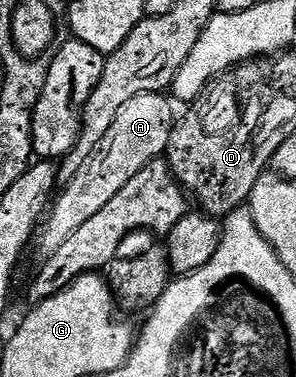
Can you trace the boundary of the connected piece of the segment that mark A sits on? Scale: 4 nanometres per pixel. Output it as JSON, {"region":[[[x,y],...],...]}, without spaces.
{"region":[[[144,93],[135,95],[135,99],[123,103],[123,107],[119,107],[111,127],[107,127],[107,135],[103,135],[103,143],[99,143],[99,147],[95,147],[95,151],[91,155],[91,159],[87,159],[87,163],[83,163],[83,167],[79,167],[75,179],[64,182],[63,188],[56,194],[35,241],[38,258],[44,259],[55,255],[55,251],[59,251],[59,247],[63,247],[63,243],[67,243],[67,239],[71,239],[71,235],[75,235],[75,231],[79,231],[79,227],[83,227],[83,223],[87,223],[87,219],[93,218],[102,207],[107,207],[107,203],[111,203],[111,199],[115,199],[115,195],[119,195],[119,191],[123,191],[123,187],[127,187],[127,183],[131,183],[131,179],[135,179],[135,175],[139,175],[139,171],[143,171],[143,167],[147,167],[147,163],[166,156],[175,120],[172,104],[174,105],[174,102],[165,93]]]}

